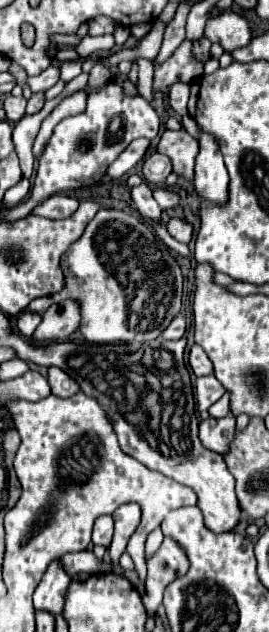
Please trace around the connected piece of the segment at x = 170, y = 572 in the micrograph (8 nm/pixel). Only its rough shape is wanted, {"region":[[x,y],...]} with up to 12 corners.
{"region":[[164,537],[148,559],[146,613],[162,605],[166,585],[188,571],[174,539]]}

